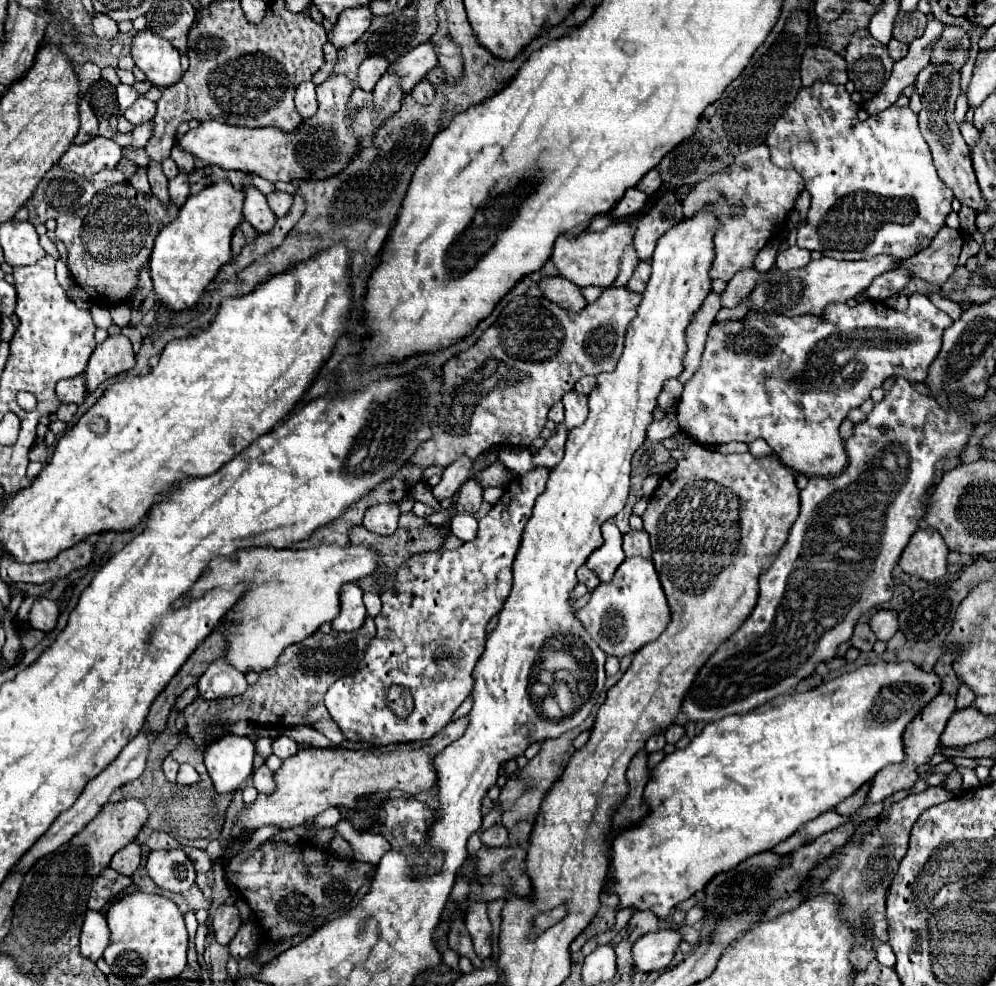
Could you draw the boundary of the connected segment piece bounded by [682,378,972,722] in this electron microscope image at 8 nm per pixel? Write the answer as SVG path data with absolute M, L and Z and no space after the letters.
M896 378L894 380L894 386L890 392L886 392L884 400L878 402L874 406L874 410L868 414L868 420L862 422L862 424L856 424L854 426L854 436L846 440L846 450L848 450L848 456L850 456L850 464L848 468L838 474L838 476L832 476L832 478L810 478L808 486L800 492L800 516L796 518L796 522L792 524L790 528L790 536L786 540L786 544L782 546L782 550L778 552L778 556L774 558L774 562L770 564L770 568L766 570L766 574L762 574L759 579L759 597L756 608L752 610L752 614L748 616L748 620L740 626L740 630L730 638L726 640L724 644L720 644L720 648L714 652L714 656L704 664L704 668L698 672L692 688L690 688L690 694L686 694L684 698L684 704L682 704L682 712L686 712L686 716L694 722L698 720L706 720L706 722L712 722L712 720L718 720L718 718L724 718L728 714L742 714L742 712L750 712L762 704L766 704L768 700L780 696L780 694L790 694L796 684L804 678L808 678L808 674L814 672L816 664L820 662L828 662L836 656L838 652L838 646L842 642L846 642L850 636L852 636L852 630L858 622L858 618L870 610L872 606L880 606L884 602L888 602L892 598L892 592L894 592L894 580L892 580L892 568L898 564L898 558L902 554L902 550L906 548L910 536L914 534L914 530L918 528L918 520L924 516L926 512L926 504L920 502L920 498L928 492L928 488L932 486L932 480L934 480L934 464L950 454L960 454L964 452L966 448L966 442L972 434L972 422L970 422L970 416L968 414L958 414L954 408L950 410L942 410L938 406L938 402L930 396L924 396L924 394L918 394L912 384L904 378Z

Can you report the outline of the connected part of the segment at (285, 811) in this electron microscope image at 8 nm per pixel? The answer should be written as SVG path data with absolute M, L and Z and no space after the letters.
M468 716L450 722L428 742L412 744L390 744L370 750L328 750L328 748L306 748L298 750L296 756L284 760L276 772L278 790L270 796L258 796L258 800L244 808L238 816L238 826L254 832L264 824L276 824L282 828L294 828L312 820L330 806L354 808L360 796L368 796L384 790L404 790L406 794L418 794L436 786L436 772L432 772L432 756L442 752L448 744L458 740L468 728Z

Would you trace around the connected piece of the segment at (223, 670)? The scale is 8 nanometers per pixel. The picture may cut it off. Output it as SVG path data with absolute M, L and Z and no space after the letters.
M218 658L200 676L196 688L198 688L200 698L218 700L224 696L242 694L248 688L248 684L246 684L246 676L242 672L238 672L234 666L228 666L222 658Z

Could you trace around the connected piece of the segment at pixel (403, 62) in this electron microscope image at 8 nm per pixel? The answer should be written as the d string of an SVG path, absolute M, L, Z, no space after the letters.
M424 42L418 44L416 48L412 48L408 54L404 54L396 64L394 70L398 72L400 80L402 80L402 90L404 92L412 92L412 88L432 70L436 68L438 58L436 58L436 50L432 42Z

